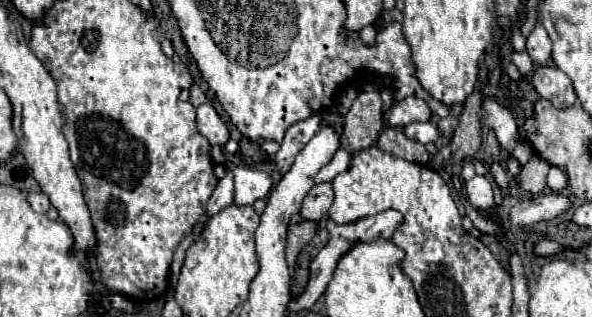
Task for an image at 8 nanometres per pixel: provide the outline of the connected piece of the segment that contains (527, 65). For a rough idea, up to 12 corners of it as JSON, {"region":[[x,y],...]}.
{"region":[[512,51],[512,63],[530,77],[532,59],[526,51]]}

